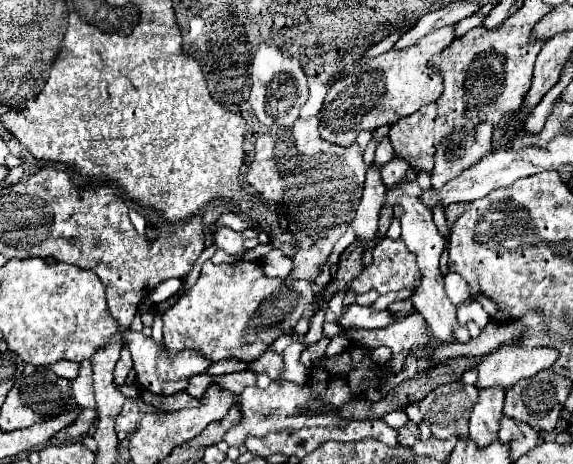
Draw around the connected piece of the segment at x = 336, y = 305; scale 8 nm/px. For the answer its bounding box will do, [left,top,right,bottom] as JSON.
[328,292,344,322]

